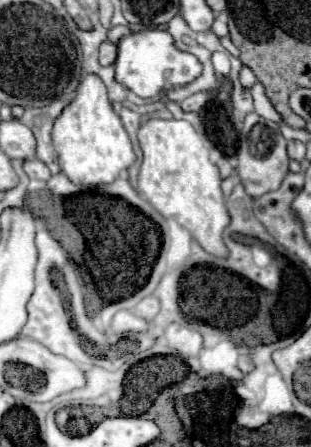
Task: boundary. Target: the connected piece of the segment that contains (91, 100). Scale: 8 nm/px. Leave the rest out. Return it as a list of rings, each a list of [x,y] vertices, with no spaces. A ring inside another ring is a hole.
[[[93,74],[83,76],[75,100],[55,120],[51,136],[57,162],[73,184],[81,186],[111,184],[113,180],[119,178],[123,170],[127,170],[135,162],[131,140],[121,124],[121,118],[115,114],[107,98],[105,84]]]

